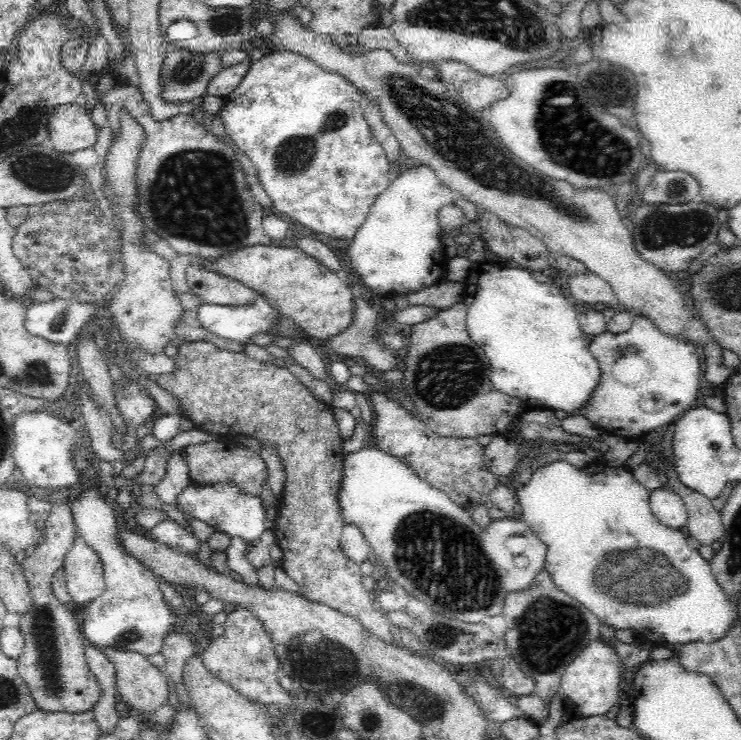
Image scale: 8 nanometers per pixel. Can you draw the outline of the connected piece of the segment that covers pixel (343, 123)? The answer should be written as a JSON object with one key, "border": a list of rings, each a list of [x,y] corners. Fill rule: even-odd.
{"border":[[[271,50],[251,64],[220,112],[228,138],[258,170],[260,184],[272,199],[269,211],[282,212],[318,236],[338,238],[344,244],[352,242],[374,200],[390,184],[390,164],[363,118],[361,95],[340,73],[328,72],[292,51]]]}

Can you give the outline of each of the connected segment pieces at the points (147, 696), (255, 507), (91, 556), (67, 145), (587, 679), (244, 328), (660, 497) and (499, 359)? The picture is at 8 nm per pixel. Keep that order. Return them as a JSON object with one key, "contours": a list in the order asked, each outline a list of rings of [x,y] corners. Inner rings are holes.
{"contours":[[[[103,648],[103,654],[115,666],[116,688],[120,702],[134,712],[148,711],[153,717],[156,710],[168,702],[168,678],[158,669],[156,663],[136,652],[125,652],[118,648]]],[[[225,482],[220,484],[204,485],[192,484],[178,496],[176,496],[176,507],[185,514],[206,521],[215,527],[216,531],[225,532],[229,537],[243,538],[247,542],[252,542],[260,538],[265,530],[272,530],[276,526],[277,505],[268,510],[262,504],[259,495],[244,495],[235,486],[229,486]]],[[[77,530],[74,544],[66,553],[62,568],[70,599],[77,605],[90,604],[106,591],[102,561]]],[[[73,103],[54,108],[49,123],[49,139],[56,152],[72,153],[93,147],[98,134],[90,113]]],[[[603,640],[593,641],[573,659],[561,678],[561,690],[584,717],[604,715],[618,703],[621,659],[613,646]]],[[[260,291],[255,293],[256,298],[253,300],[253,304],[249,305],[200,304],[197,314],[200,325],[221,339],[231,340],[243,345],[252,343],[252,338],[256,334],[264,334],[267,331],[273,332],[272,327],[280,320],[280,312],[274,307],[274,303],[268,302],[268,299]]],[[[667,489],[649,494],[653,515],[664,525],[680,530],[687,523],[687,508],[681,496]]],[[[487,262],[472,264],[469,275],[464,283],[463,301],[466,303],[467,310],[467,333],[470,335],[472,342],[480,345],[489,358],[491,364],[490,379],[496,389],[508,396],[525,401],[527,406],[532,409],[564,410],[569,415],[578,415],[580,408],[584,408],[588,404],[588,400],[592,398],[592,394],[594,394],[594,390],[596,390],[596,386],[598,386],[598,382],[600,381],[601,371],[598,361],[594,359],[592,353],[588,350],[588,342],[586,342],[585,334],[580,328],[576,309],[568,303],[564,291],[560,289],[560,285],[555,280],[550,282],[550,284],[548,282],[538,282],[530,271],[524,268],[501,268]]]]}

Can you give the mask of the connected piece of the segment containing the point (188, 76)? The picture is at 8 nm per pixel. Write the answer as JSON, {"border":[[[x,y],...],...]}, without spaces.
{"border":[[[170,45],[159,76],[162,86],[160,97],[168,104],[174,102],[176,105],[181,104],[181,102],[191,103],[196,98],[201,99],[203,95],[207,94],[208,82],[225,68],[222,61],[220,61],[220,56],[223,53],[220,51],[204,54],[198,53],[198,51],[186,50],[184,47],[178,47],[177,45]]]}

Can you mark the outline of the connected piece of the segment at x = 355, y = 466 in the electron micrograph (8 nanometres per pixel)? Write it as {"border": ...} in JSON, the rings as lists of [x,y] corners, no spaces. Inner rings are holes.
{"border":[[[364,445],[358,452],[345,455],[337,501],[342,522],[360,529],[371,546],[379,572],[392,583],[396,582],[395,587],[426,603],[432,611],[448,616],[448,619],[478,623],[487,617],[501,615],[507,594],[529,590],[537,574],[545,569],[547,546],[524,521],[494,519],[482,528],[472,519],[470,510],[456,505],[447,494],[418,478],[407,464],[375,447]],[[514,536],[524,536],[528,540],[522,554],[514,555],[506,546],[506,540]]]}

